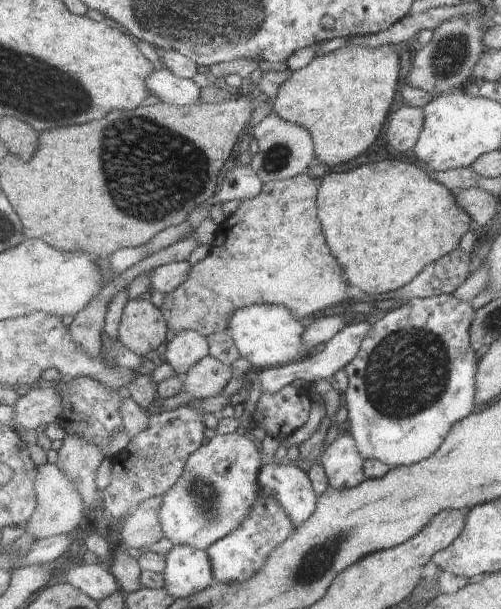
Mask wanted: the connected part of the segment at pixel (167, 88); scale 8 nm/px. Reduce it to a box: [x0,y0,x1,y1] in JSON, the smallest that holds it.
[146,68,202,107]

